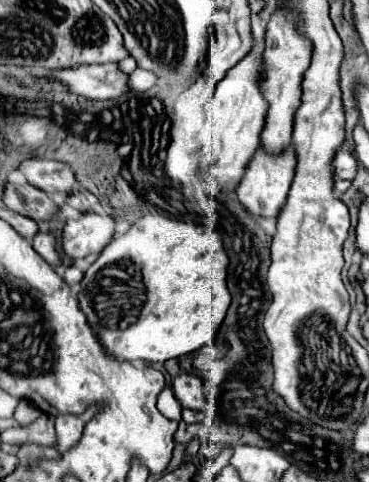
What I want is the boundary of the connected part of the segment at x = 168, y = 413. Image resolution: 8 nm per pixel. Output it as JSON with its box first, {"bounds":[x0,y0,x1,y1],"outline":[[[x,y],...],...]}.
{"bounds":[158,387,182,421],"outline":[[[164,387],[162,393],[158,395],[158,409],[164,417],[168,419],[174,419],[174,421],[180,421],[180,411],[182,411],[182,405],[178,405],[178,399],[174,397],[172,389],[170,387]]]}

